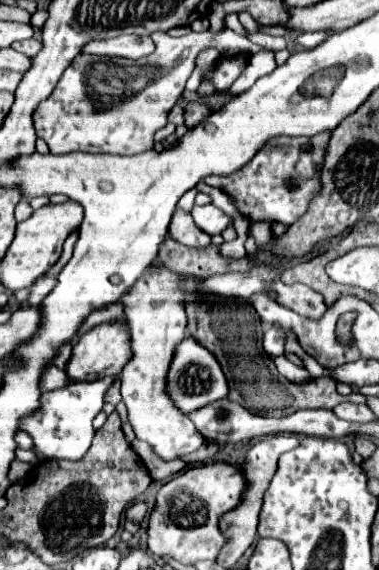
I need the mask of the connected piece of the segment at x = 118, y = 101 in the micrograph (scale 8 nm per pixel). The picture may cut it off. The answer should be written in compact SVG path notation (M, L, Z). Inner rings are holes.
M223 29L223 33L217 33L217 35L213 35L211 31L203 31L203 33L191 31L189 35L183 35L183 37L169 37L168 33L155 32L150 37L157 45L153 55L143 57L139 61L127 61L127 59L117 61L123 67L135 65L135 67L155 69L153 81L147 83L145 89L131 95L99 97L93 89L93 81L87 79L87 71L93 71L95 63L103 61L103 57L95 57L87 53L81 53L79 57L75 57L75 61L67 67L55 91L51 93L51 97L47 97L43 105L39 105L33 117L37 137L45 139L51 153L61 155L61 153L73 153L73 151L85 151L85 153L133 155L133 153L143 153L147 149L153 149L155 145L153 137L161 127L165 127L167 113L171 111L175 101L181 97L185 83L195 69L195 57L199 51L203 51L205 47L215 47L217 51L229 53L229 55L235 55L241 51L249 51L253 55L263 51L259 45L253 45L247 37L241 37L233 33L231 29ZM167 47L169 47L169 53L163 55Z

